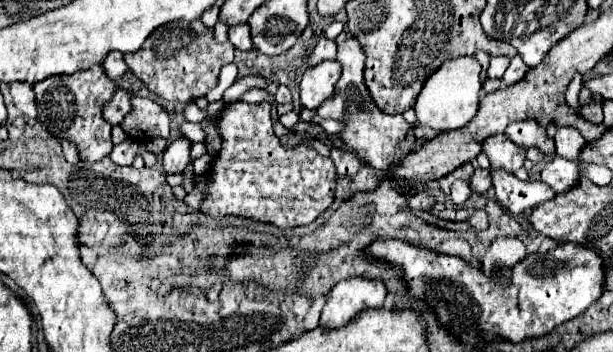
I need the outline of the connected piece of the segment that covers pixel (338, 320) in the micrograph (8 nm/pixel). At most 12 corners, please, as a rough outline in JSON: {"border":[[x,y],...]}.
{"border":[[339,281],[321,325],[341,327],[363,309],[383,307],[383,281]]}

